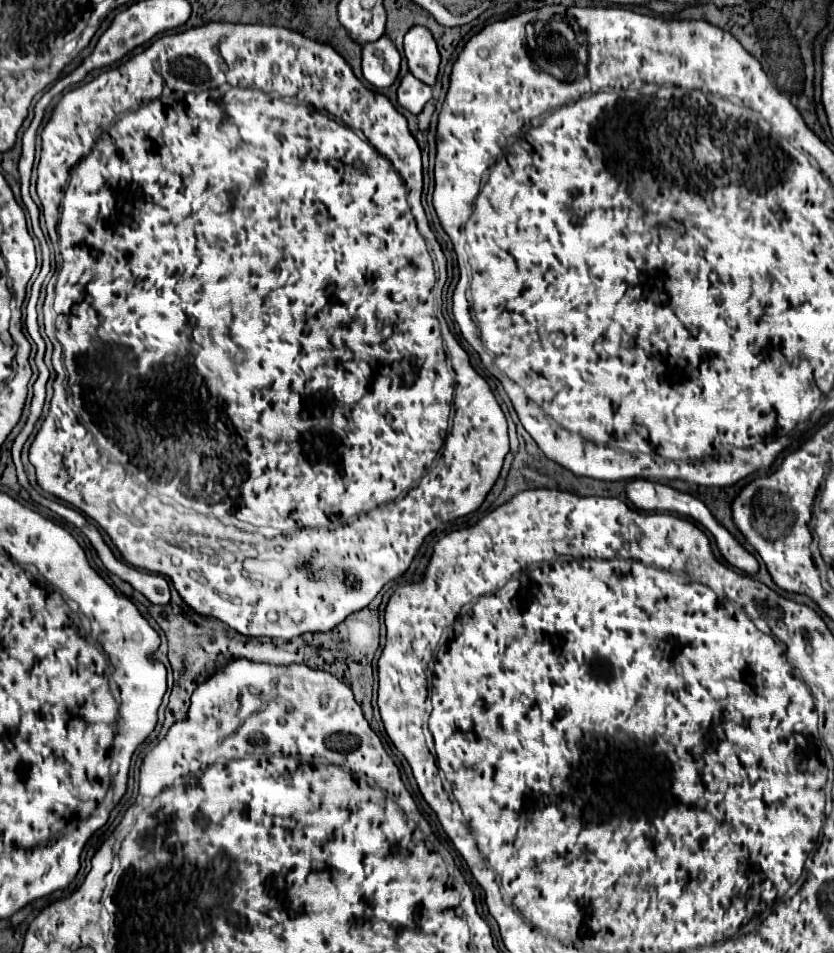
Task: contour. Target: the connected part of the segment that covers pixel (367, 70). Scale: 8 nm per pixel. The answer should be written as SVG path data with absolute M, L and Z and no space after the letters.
M388 35L362 47L362 71L368 83L384 89L394 83L400 71L400 53Z

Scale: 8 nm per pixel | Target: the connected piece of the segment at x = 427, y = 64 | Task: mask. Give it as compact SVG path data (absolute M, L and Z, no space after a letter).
M414 25L404 37L404 53L410 73L428 85L434 85L440 65L440 53L432 33L422 25Z

